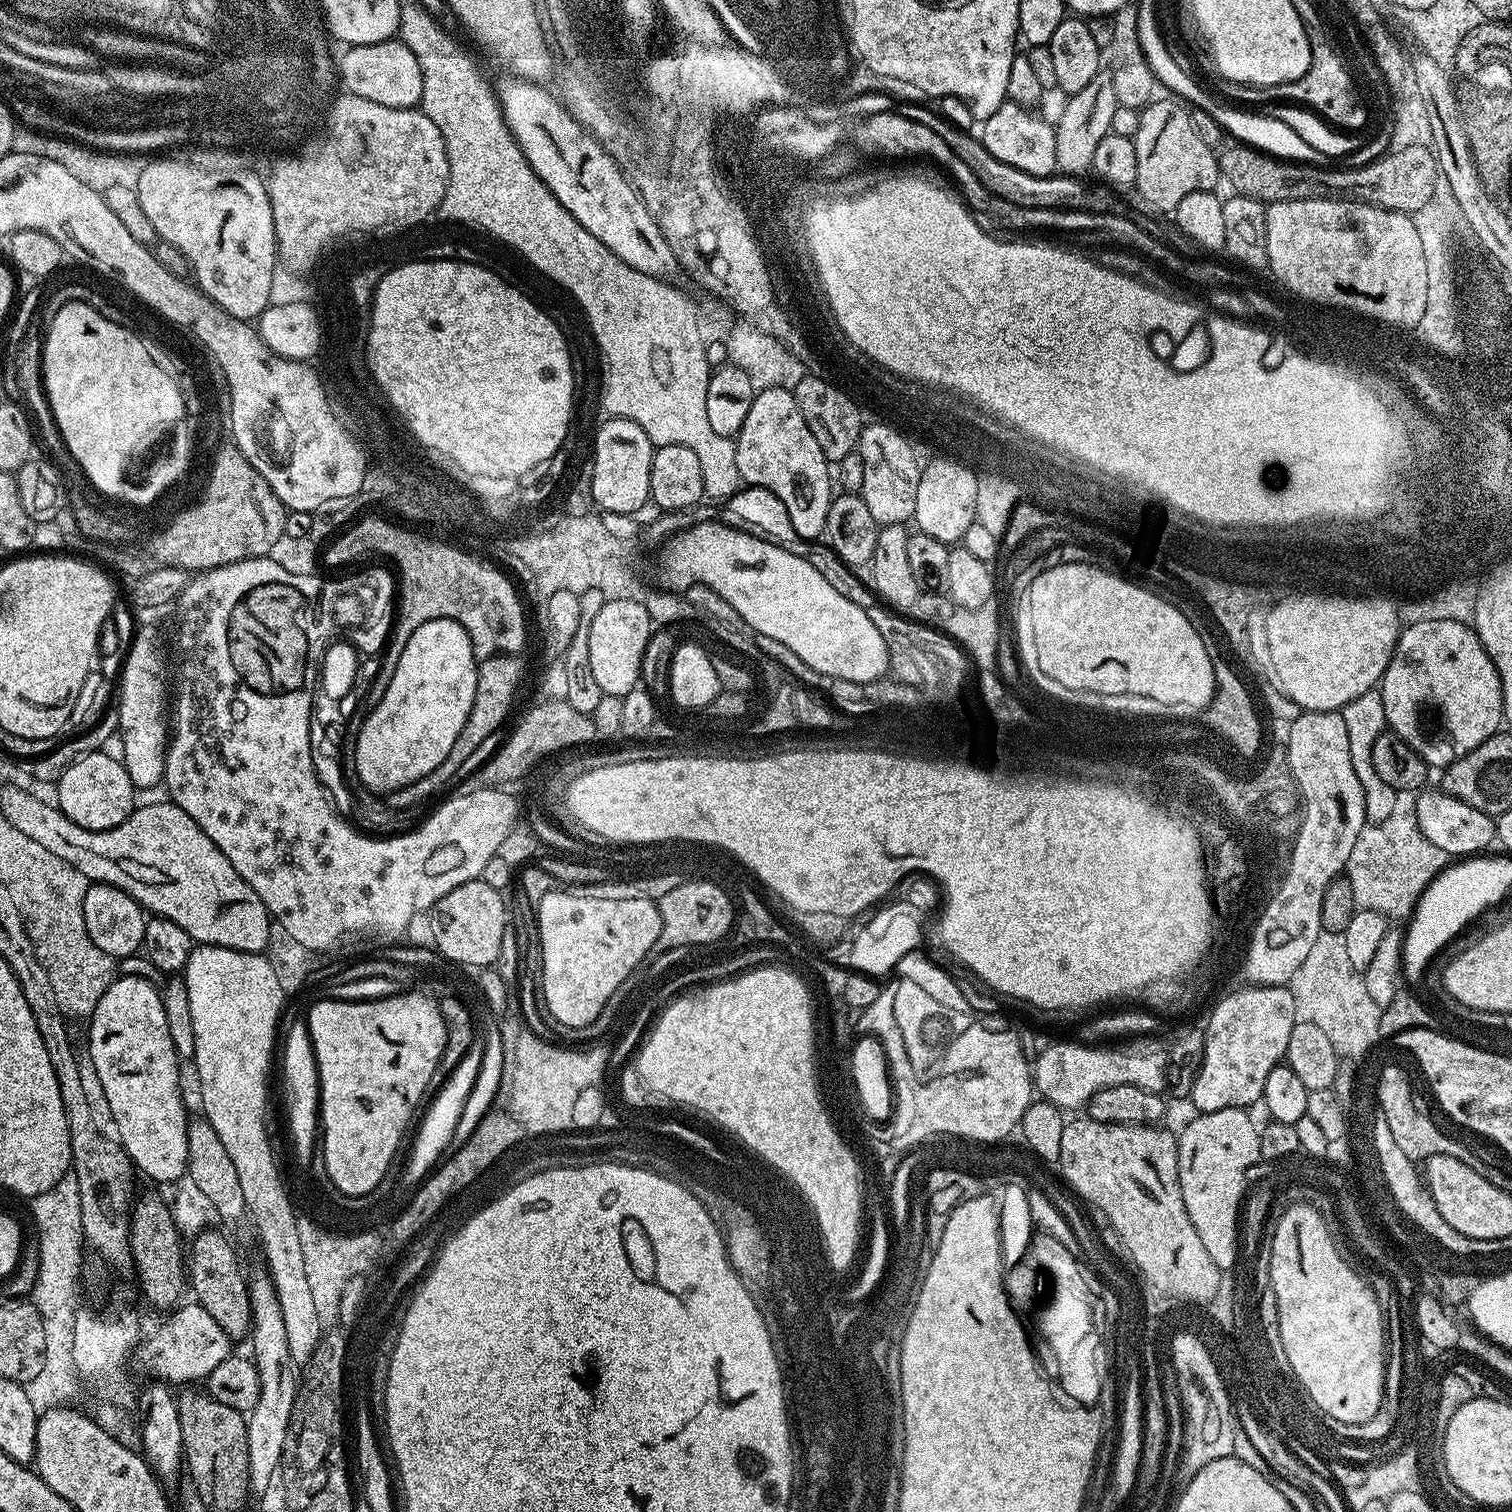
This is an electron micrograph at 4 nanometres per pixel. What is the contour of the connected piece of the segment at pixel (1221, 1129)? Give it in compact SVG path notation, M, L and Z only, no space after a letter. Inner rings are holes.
M1227 1108L1213 1112L1201 1112L1193 1115L1193 1120L1178 1132L1176 1145L1178 1146L1178 1182L1182 1190L1182 1202L1194 1222L1194 1230L1198 1230L1198 1238L1210 1254L1210 1262L1222 1270L1222 1252L1232 1252L1241 1255L1242 1249L1235 1244L1235 1239L1241 1234L1242 1201L1246 1196L1244 1183L1248 1180L1248 1168L1258 1164L1260 1151L1258 1142L1260 1134L1258 1124L1248 1117L1249 1113L1242 1108Z

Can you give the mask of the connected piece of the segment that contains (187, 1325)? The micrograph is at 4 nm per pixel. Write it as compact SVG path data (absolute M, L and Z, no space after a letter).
M195 1302L181 1303L168 1317L169 1320L148 1341L143 1341L144 1349L143 1344L139 1349L145 1370L157 1381L172 1386L207 1381L214 1366L230 1355L230 1341L222 1326L218 1326L218 1322L206 1314L203 1306Z

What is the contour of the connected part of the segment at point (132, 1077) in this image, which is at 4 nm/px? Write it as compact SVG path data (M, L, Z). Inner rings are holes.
M117 975L102 994L88 1024L87 1059L92 1062L95 1083L100 1083L108 1112L116 1123L115 1135L137 1169L160 1184L179 1181L187 1170L187 1132L190 1123L179 1094L179 1066L181 1059L171 1041L166 1013L163 1010L161 989L140 976Z

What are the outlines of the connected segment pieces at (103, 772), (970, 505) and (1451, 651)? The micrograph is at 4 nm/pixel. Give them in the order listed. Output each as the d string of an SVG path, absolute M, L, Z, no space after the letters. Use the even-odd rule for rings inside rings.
M101 750L81 756L62 773L56 784L55 803L64 811L66 818L70 818L86 830L95 832L104 832L108 828L118 826L132 813L137 803L138 792L130 774L117 757L115 760L106 753L107 751Z
M956 458L932 460L923 465L920 481L918 482L918 502L914 502L914 524L917 524L923 535L934 538L946 546L956 546L961 543L972 523L977 521L976 507L979 504L978 476L967 463Z
M1420 622L1417 625L1405 627L1396 637L1396 648L1392 651L1390 662L1386 666L1384 676L1378 685L1378 691L1382 694L1382 706L1386 706L1388 728L1396 732L1398 738L1402 738L1402 742L1406 742L1406 746L1413 748L1433 769L1443 770L1447 768L1449 764L1454 763L1458 758L1470 754L1470 750L1482 746L1482 742L1486 738L1495 736L1502 728L1502 721L1504 720L1504 695L1502 694L1500 675L1490 658L1490 654L1486 654L1486 650L1478 638L1475 627L1463 624L1462 622Z

